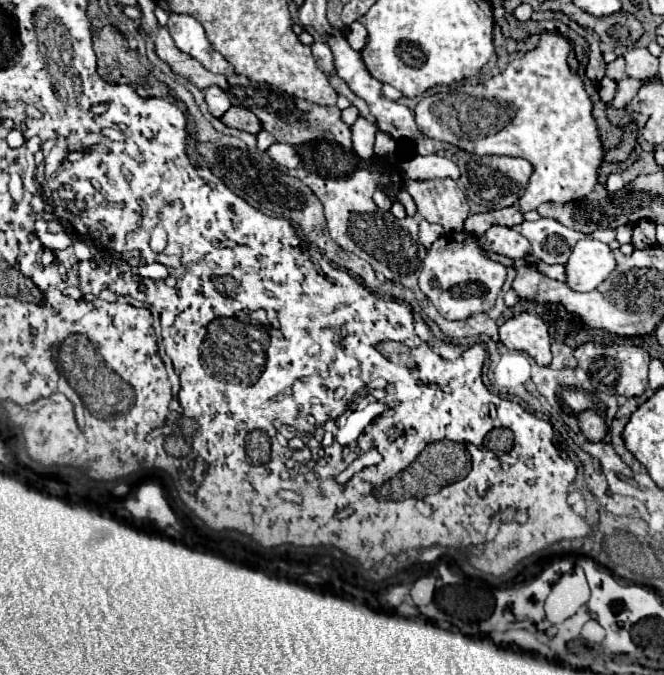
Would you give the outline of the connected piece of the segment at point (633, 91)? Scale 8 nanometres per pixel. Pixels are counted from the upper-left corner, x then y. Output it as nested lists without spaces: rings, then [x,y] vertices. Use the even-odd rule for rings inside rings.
[[[631,77],[619,81],[619,83],[617,83],[615,99],[613,99],[611,103],[607,103],[607,107],[613,107],[613,109],[621,109],[621,107],[625,107],[625,105],[627,105],[635,95],[637,95],[639,87],[641,87],[641,81],[631,79]]]

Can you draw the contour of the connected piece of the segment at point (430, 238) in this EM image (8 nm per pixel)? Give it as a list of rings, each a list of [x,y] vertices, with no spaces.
[[[421,219],[419,223],[419,241],[421,243],[433,243],[435,239],[439,239],[443,235],[443,227],[441,225],[435,225],[435,223],[429,223],[425,219]]]

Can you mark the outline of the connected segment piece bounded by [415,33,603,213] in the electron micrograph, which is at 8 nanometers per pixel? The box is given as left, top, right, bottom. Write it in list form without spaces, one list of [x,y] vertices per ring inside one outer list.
[[[541,33],[535,49],[509,63],[503,73],[487,79],[477,89],[463,87],[461,93],[449,95],[449,91],[445,91],[421,99],[415,107],[417,127],[431,139],[457,145],[459,149],[475,155],[507,155],[527,159],[533,165],[533,175],[527,183],[527,191],[517,203],[523,213],[537,209],[545,201],[569,203],[573,199],[583,199],[597,183],[597,169],[603,161],[603,143],[599,141],[599,131],[591,115],[591,99],[583,81],[579,75],[573,75],[567,65],[569,51],[571,45],[565,37]]]

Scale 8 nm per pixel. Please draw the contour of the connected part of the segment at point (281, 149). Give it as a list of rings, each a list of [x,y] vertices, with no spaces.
[[[273,143],[273,145],[267,149],[267,155],[269,155],[275,163],[279,163],[279,165],[283,165],[283,167],[287,167],[287,169],[297,169],[299,163],[301,163],[301,159],[299,159],[299,155],[295,153],[295,149],[293,149],[291,145],[287,145],[287,143]]]

